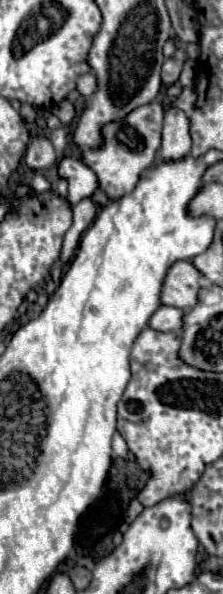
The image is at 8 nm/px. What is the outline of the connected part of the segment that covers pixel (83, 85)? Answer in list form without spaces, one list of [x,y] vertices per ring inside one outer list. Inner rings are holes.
[[[92,72],[82,74],[82,76],[78,78],[78,82],[76,82],[76,90],[78,90],[82,96],[92,94],[92,90],[96,90],[96,78],[94,78],[94,74],[92,74]]]

